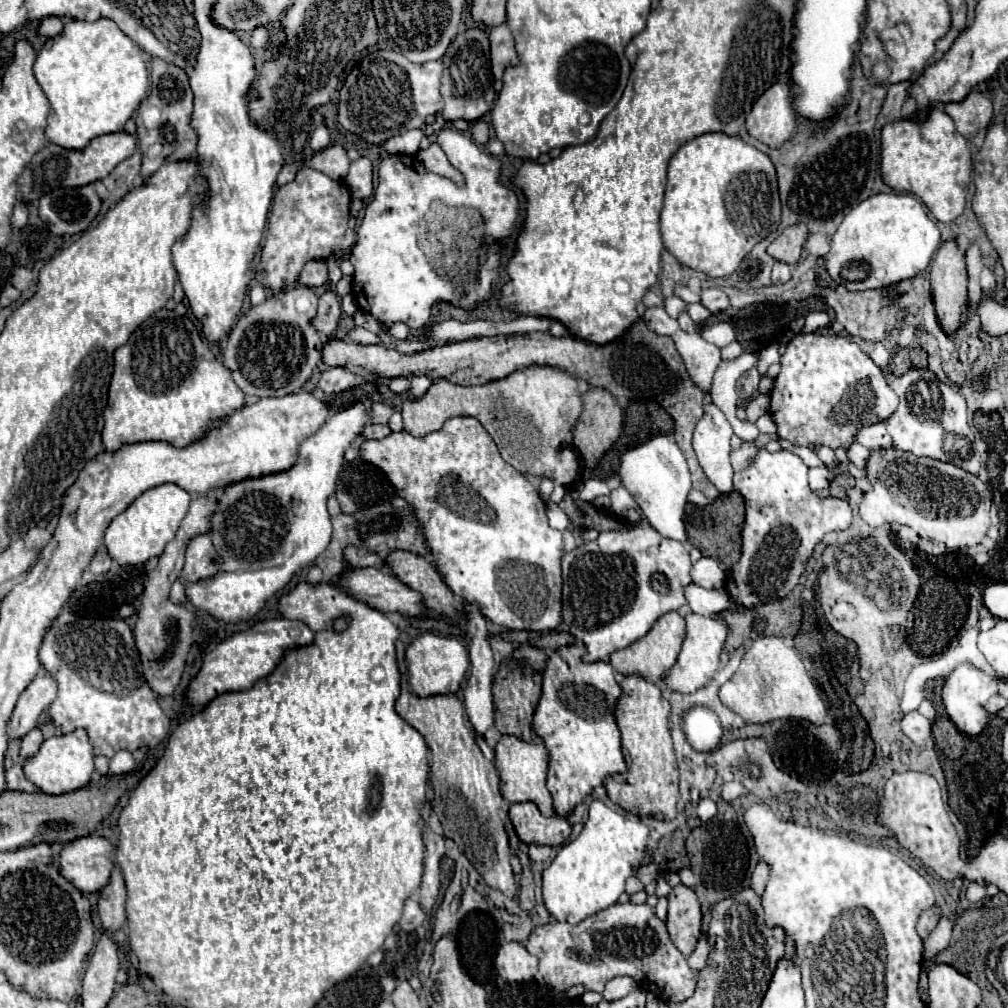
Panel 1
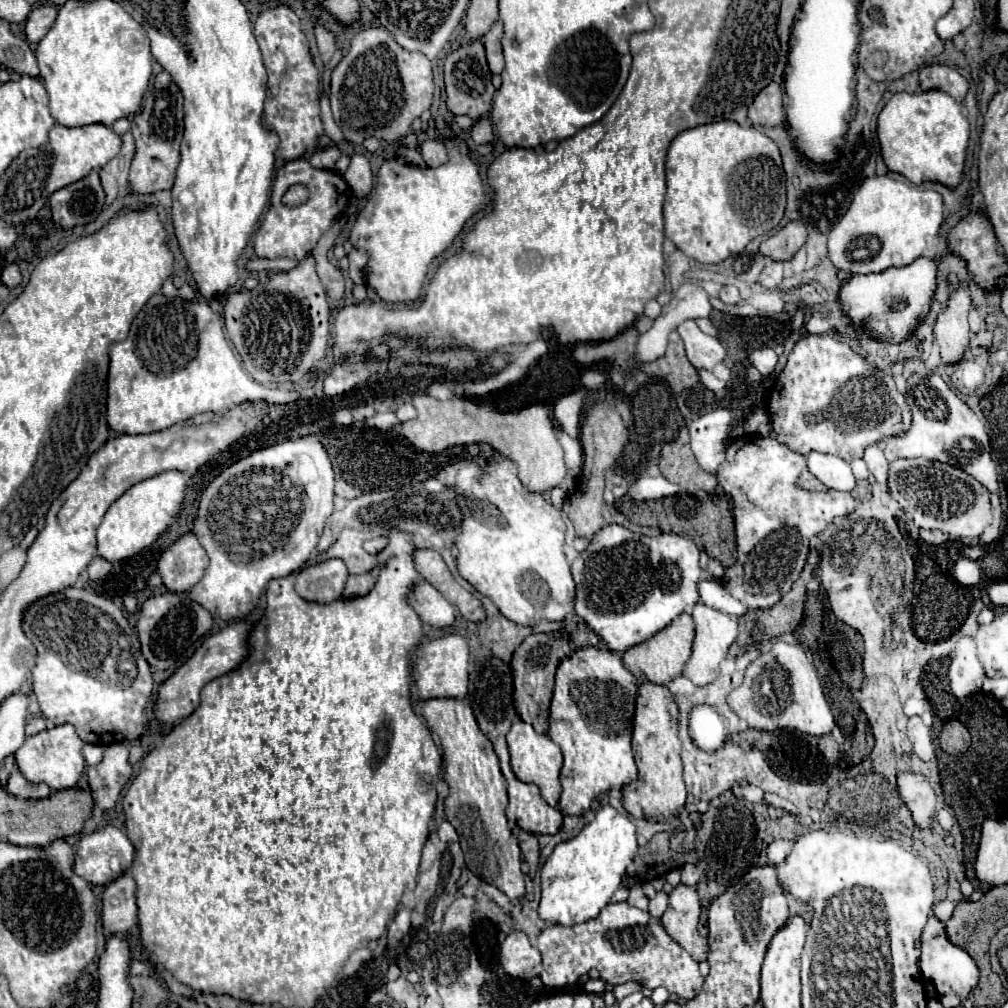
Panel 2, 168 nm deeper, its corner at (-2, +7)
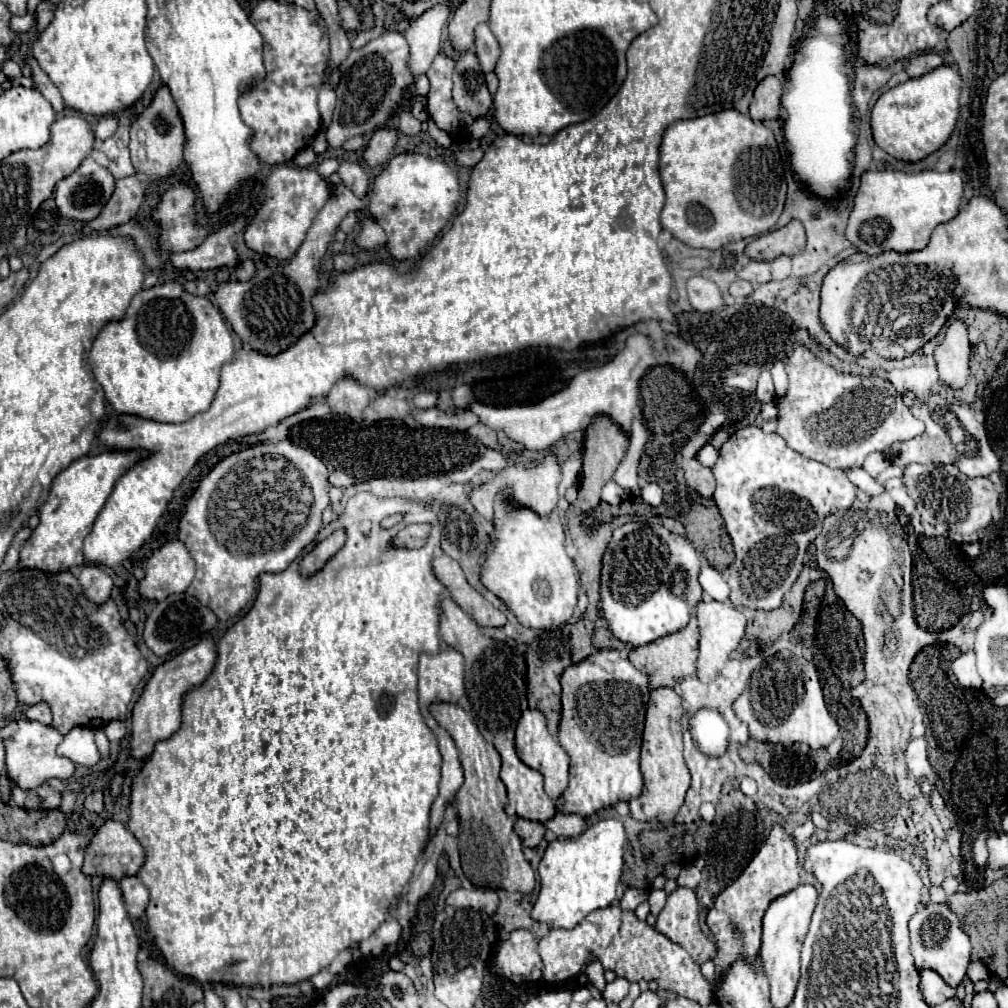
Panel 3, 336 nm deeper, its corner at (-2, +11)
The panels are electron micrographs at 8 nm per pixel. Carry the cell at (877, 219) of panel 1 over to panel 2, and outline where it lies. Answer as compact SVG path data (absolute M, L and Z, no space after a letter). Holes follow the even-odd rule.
M886 175L864 179L850 209L828 235L828 255L836 269L848 273L878 273L888 267L904 267L924 255L928 241L936 237L944 221L944 201L934 189L920 189Z

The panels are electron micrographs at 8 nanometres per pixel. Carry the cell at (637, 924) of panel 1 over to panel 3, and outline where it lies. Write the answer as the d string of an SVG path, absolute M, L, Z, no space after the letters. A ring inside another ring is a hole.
M606 907L586 915L572 931L570 929L550 929L542 943L542 977L550 983L566 981L578 975L592 959L598 959L604 969L614 971L618 977L632 981L656 981L660 989L674 991L686 999L700 1003L702 1007L712 1003L710 983L700 973L700 965L694 963L690 953L678 943L670 941L666 935L650 927L646 921L634 919L632 913L622 911L620 907Z

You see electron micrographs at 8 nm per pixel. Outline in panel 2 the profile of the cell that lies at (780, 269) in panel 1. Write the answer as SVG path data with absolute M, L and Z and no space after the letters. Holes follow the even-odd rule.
M768 261L758 277L758 283L766 289L776 289L782 283L782 273L784 273L784 267L780 261Z

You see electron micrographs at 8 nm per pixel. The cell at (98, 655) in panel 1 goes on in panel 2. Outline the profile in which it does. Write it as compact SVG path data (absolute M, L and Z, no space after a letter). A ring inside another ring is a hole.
M88 587L64 589L28 605L24 611L22 629L36 647L32 689L46 719L50 719L54 725L72 723L80 739L94 745L132 741L146 731L144 709L154 689L152 673L140 651L140 641L134 629L124 617L124 611L112 599Z

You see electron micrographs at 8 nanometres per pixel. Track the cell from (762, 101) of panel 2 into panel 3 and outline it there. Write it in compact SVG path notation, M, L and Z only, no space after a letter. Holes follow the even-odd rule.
M776 77L762 79L754 91L754 99L750 103L750 117L756 121L778 119L780 115L780 97L782 85Z

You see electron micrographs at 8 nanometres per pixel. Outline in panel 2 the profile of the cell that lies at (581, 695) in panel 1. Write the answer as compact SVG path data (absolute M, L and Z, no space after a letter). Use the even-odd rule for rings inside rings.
M584 647L572 657L564 659L556 671L556 687L550 705L550 739L562 749L564 767L560 773L562 797L560 811L564 815L582 815L592 801L610 789L624 789L636 779L636 765L632 753L632 727L636 709L636 681L624 667L622 659L604 647Z

